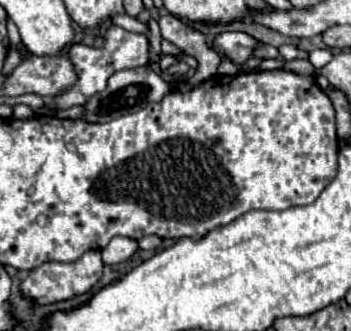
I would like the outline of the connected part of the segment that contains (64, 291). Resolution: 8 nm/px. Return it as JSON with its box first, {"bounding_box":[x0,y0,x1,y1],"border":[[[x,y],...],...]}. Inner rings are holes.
{"bounding_box":[22,251,104,303],"border":[[[86,251],[78,261],[74,263],[58,263],[58,261],[50,261],[44,263],[36,269],[30,271],[28,279],[22,283],[22,291],[24,295],[32,297],[38,303],[52,303],[52,301],[62,301],[62,299],[70,299],[72,295],[78,293],[86,293],[102,275],[104,263],[100,259],[100,251]]]}

